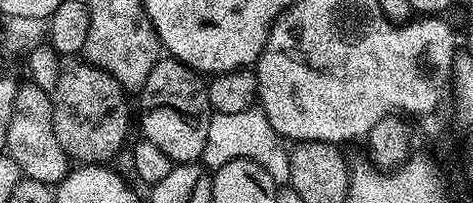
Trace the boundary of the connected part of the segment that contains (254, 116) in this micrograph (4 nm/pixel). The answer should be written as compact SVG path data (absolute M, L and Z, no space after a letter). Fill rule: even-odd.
M254 106L236 114L210 115L207 141L201 162L204 167L215 170L227 162L235 160L255 161L257 165L263 166L275 183L279 186L289 184L290 162L288 145L266 118L260 107Z

